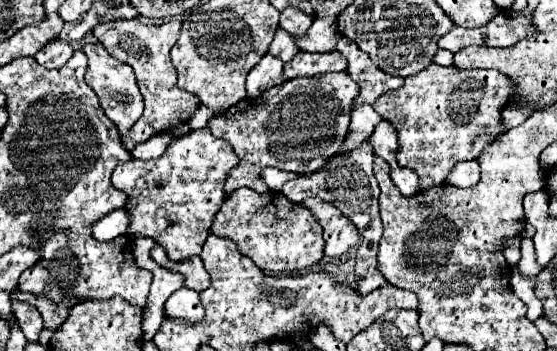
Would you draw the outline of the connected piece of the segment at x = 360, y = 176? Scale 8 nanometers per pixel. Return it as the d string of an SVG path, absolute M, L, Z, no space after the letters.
M368 141L362 143L352 155L346 155L344 159L332 157L320 171L312 173L310 177L298 177L296 181L288 181L282 187L282 195L290 199L292 203L302 203L308 197L320 197L334 207L338 207L344 217L348 217L360 231L360 245L358 245L358 255L356 255L356 291L360 295L368 295L370 291L382 287L386 279L380 275L376 267L376 255L378 255L378 241L382 237L382 221L378 213L378 181L372 171L372 147L368 147Z

